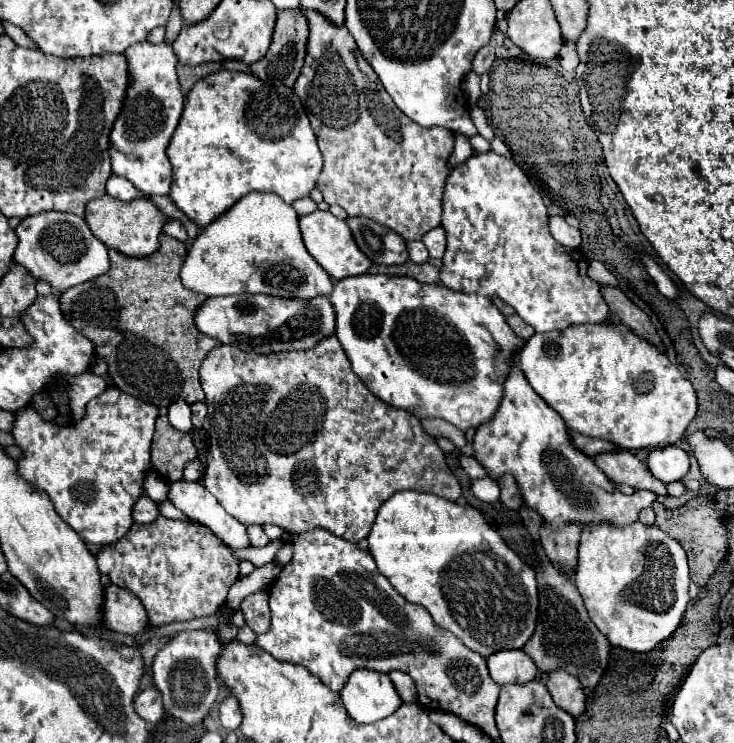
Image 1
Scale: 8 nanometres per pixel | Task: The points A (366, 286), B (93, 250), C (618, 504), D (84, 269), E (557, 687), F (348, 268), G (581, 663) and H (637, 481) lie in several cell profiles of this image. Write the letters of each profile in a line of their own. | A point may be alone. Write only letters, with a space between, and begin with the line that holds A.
A
B D
C
E
F
G
H

